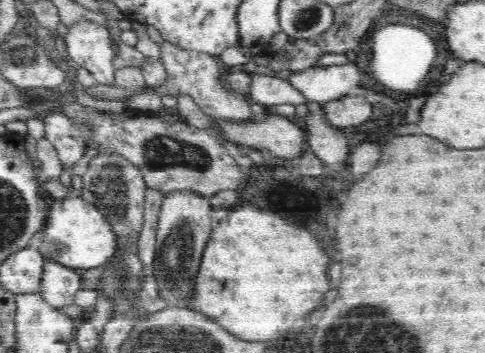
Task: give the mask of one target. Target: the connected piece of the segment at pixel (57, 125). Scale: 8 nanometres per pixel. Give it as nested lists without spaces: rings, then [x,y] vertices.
[[[56,111],[45,116],[44,137],[54,145],[61,163],[70,169],[86,152],[90,129],[72,121],[64,111]]]

